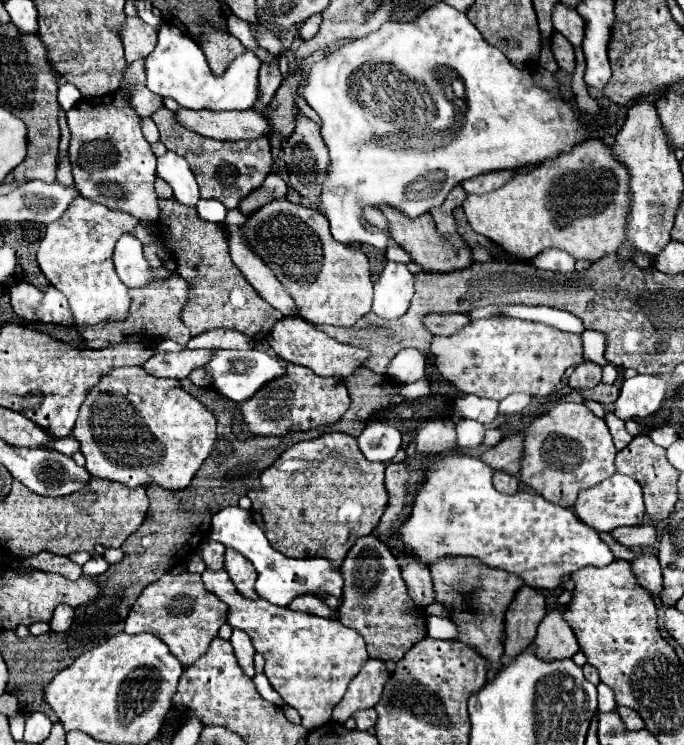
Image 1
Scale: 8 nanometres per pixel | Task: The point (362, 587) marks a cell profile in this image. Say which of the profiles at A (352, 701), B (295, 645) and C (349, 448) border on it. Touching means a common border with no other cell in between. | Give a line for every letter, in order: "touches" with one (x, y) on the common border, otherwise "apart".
A: touches (377, 659)
B: touches (358, 634)
C: touches (351, 547)

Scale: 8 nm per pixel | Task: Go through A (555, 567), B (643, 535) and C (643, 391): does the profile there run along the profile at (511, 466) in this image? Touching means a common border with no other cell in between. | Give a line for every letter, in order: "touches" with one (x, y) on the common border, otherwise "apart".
A: touches (487, 463)
B: apart
C: apart

